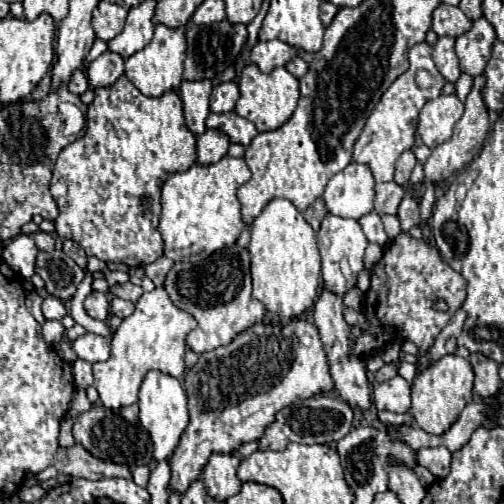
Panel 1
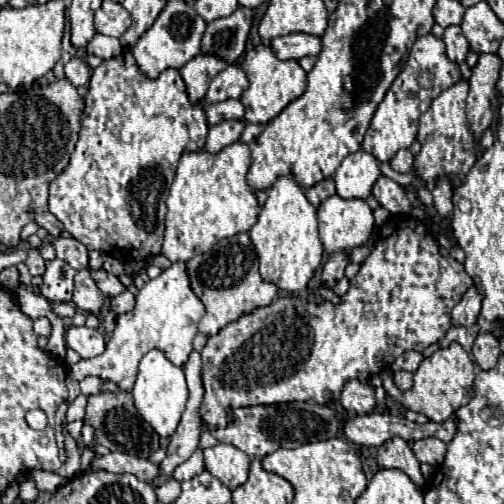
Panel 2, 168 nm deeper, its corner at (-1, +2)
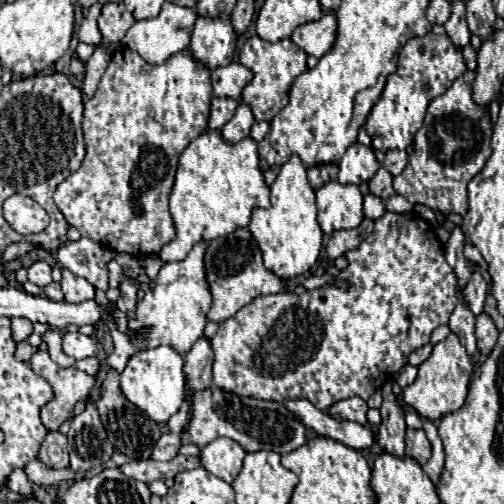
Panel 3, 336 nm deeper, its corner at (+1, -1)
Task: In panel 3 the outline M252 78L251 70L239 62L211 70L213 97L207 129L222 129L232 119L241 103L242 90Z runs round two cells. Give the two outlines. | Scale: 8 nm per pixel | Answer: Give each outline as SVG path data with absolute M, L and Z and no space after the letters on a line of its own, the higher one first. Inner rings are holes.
M239 62L211 70L213 97L232 98L241 103L242 90L250 83L253 74Z
M212 97L207 129L222 129L232 119L238 106L239 102L232 100L232 98Z

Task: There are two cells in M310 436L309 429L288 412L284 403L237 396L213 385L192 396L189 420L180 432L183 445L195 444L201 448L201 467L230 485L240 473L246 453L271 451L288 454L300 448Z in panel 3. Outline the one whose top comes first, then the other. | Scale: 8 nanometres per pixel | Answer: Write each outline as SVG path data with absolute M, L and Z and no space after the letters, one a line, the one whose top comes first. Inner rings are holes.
M213 385L196 391L192 396L189 420L180 432L183 445L195 444L203 449L213 440L227 437L240 444L246 453L271 451L281 455L297 450L310 436L309 429L288 412L284 403L237 396L234 392L221 390Z
M221 437L201 449L201 467L232 484L240 473L246 450L232 438Z

